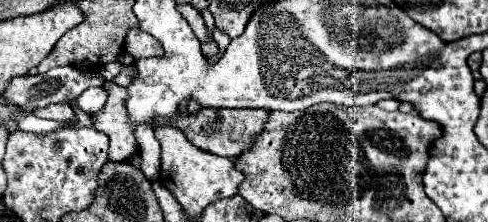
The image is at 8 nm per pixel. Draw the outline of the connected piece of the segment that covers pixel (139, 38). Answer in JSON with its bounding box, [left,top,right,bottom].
[124,29,162,59]

